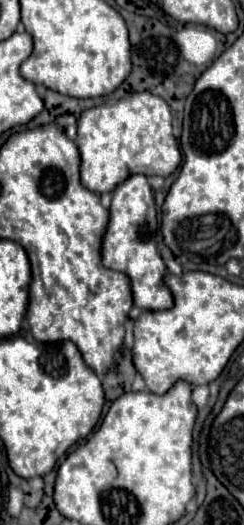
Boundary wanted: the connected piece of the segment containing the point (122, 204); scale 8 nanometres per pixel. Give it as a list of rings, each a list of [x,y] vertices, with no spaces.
[[[131,175],[111,193],[109,223],[101,241],[101,261],[105,267],[121,271],[131,281],[133,303],[141,309],[171,309],[173,295],[163,283],[165,263],[157,251],[157,209],[153,191],[145,175]]]

